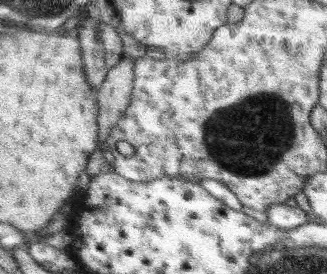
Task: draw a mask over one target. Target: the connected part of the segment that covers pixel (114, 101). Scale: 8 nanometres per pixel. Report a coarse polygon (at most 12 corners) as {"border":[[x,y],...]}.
{"border":[[127,55],[95,90],[98,144],[129,106],[135,60]]}

